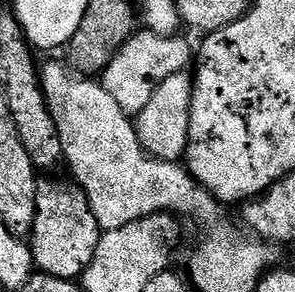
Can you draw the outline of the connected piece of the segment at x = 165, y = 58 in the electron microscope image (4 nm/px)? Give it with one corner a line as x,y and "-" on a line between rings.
143,28
124,44
121,52
117,52
117,56
103,71
101,81
109,96
113,96
117,104
121,104
125,113
138,116
145,108
145,104
153,100
153,92
157,92
159,85
169,80
169,76
184,73
192,62
193,46
191,50
190,44
183,36
155,34

